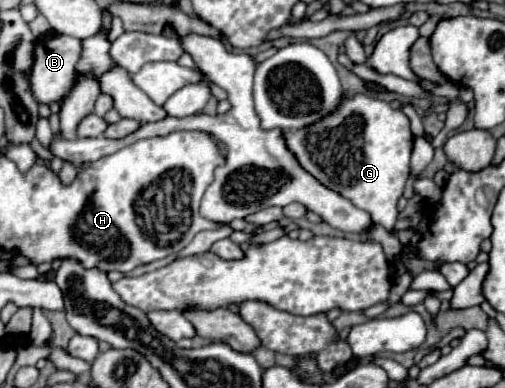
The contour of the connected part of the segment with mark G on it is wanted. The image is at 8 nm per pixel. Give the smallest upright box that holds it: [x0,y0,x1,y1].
[282,94,414,230]

